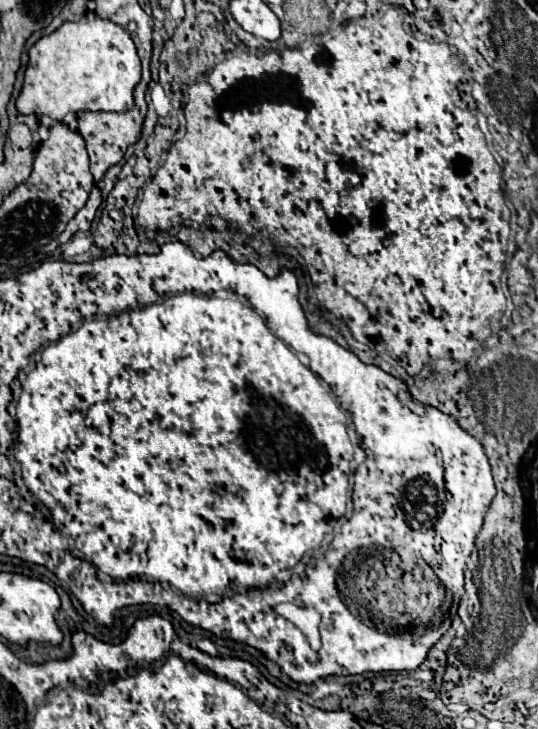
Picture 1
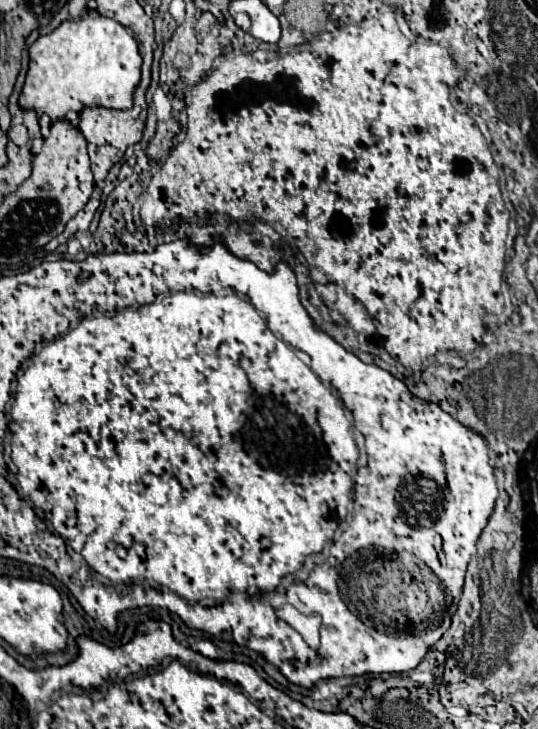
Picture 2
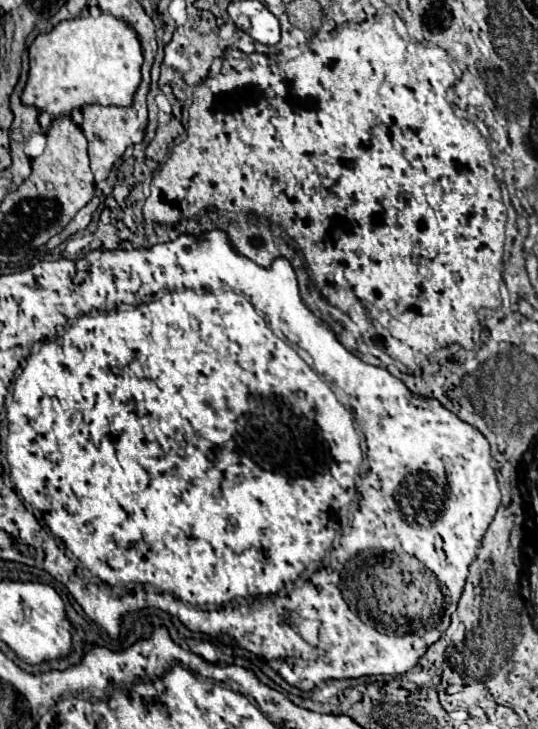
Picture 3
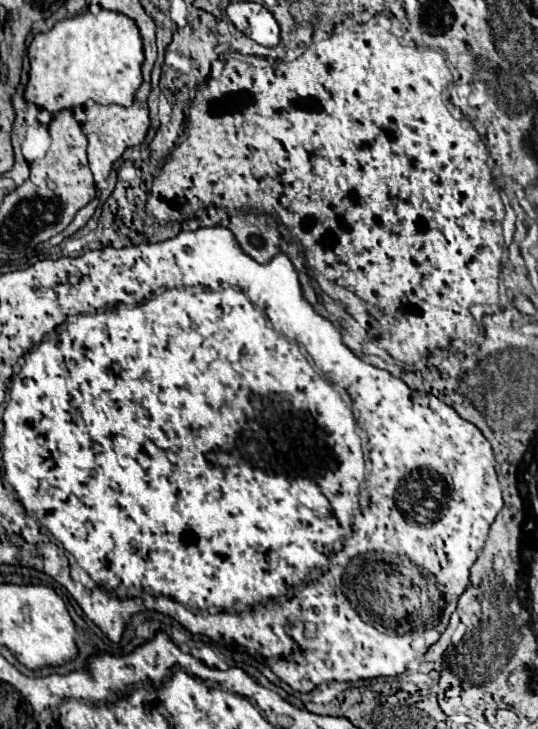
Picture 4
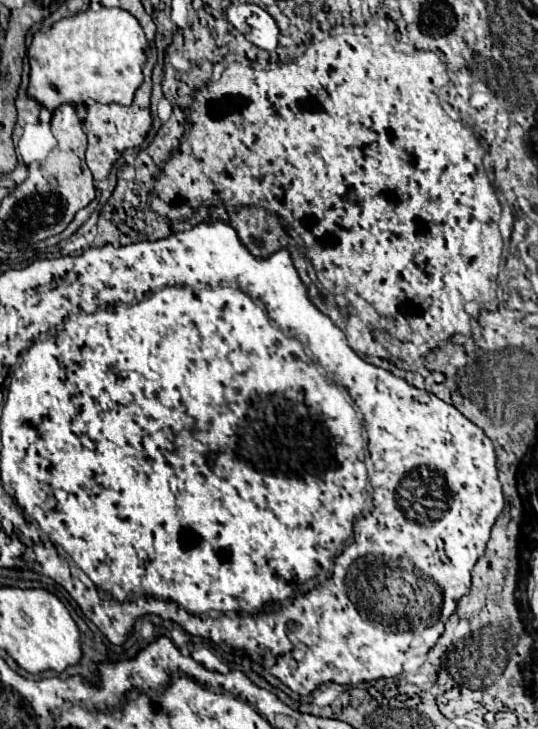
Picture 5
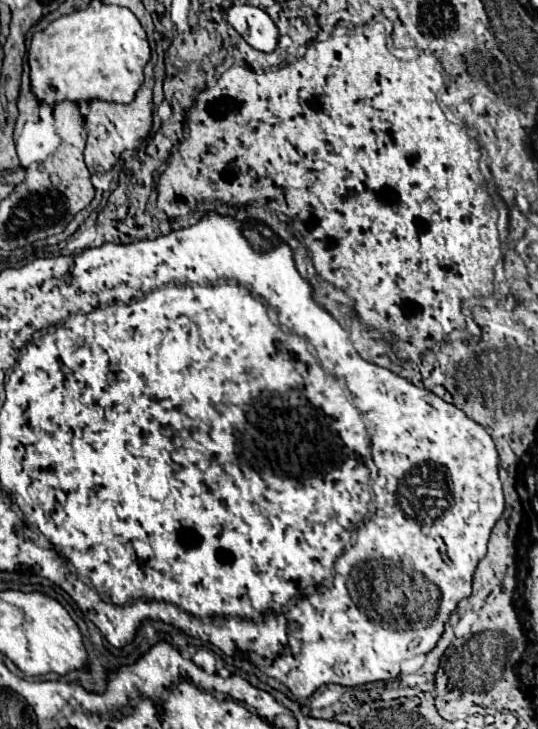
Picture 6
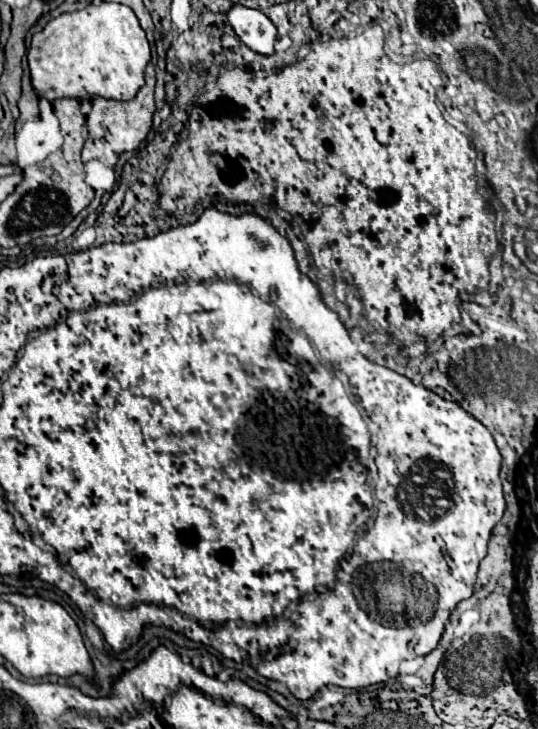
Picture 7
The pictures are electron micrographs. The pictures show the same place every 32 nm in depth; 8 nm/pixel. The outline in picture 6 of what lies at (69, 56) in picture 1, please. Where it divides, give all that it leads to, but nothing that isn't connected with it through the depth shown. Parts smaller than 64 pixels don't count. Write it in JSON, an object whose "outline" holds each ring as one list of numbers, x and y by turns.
{"outline":[[100,4,100,8,88,6,86,10,54,20,46,30,34,34,28,50,30,90,50,108,64,100,130,104,144,82,142,68,148,60,150,46,146,32,128,8,106,4]]}

